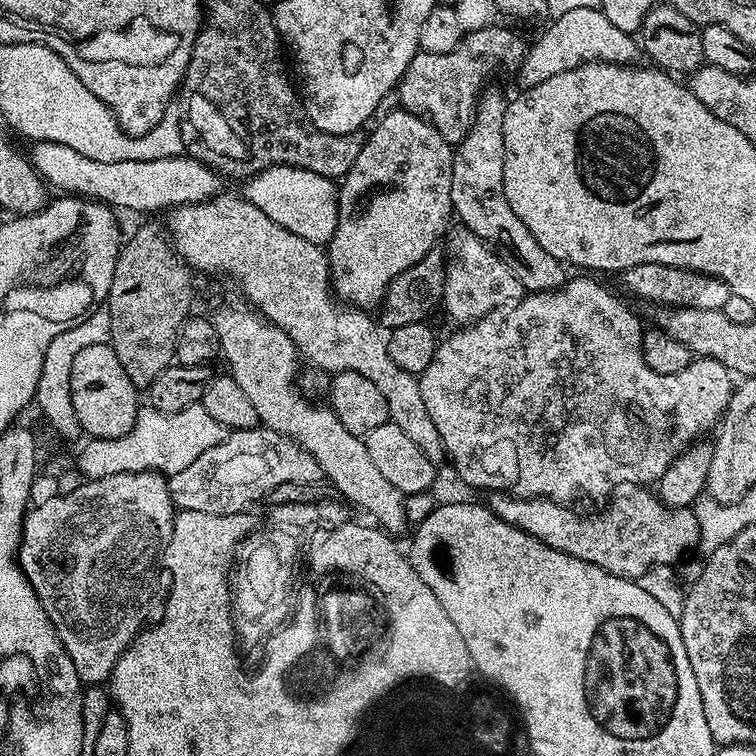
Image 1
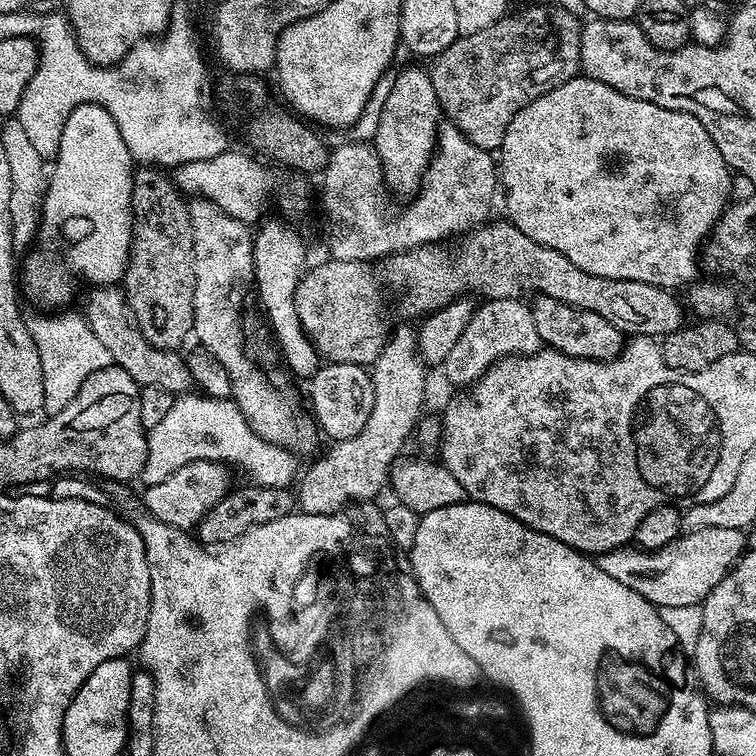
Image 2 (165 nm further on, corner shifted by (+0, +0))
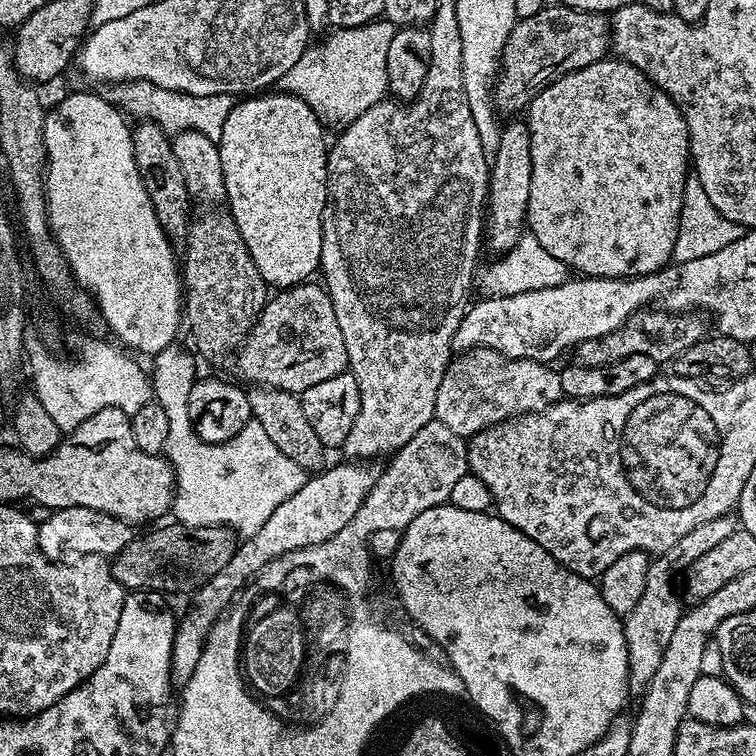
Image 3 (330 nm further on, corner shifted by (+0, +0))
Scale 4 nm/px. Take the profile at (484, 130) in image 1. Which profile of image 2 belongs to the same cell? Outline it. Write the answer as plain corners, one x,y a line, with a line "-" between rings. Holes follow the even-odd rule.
537,295
533,300
536,301
531,301
530,307
541,345
567,356
587,360
612,360
624,348
625,333
618,331
610,322
606,322
606,318
602,318
600,314
575,308
549,296

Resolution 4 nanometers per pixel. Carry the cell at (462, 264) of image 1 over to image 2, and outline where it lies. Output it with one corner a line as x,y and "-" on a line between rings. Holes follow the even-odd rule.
520,298
485,299
477,307
466,330
462,330
462,338
458,338
458,346
450,350
450,358
446,358
442,365
444,376
450,383
471,386
490,365
507,356
529,356
532,352
540,351
542,345
538,330
534,327
532,310
524,302

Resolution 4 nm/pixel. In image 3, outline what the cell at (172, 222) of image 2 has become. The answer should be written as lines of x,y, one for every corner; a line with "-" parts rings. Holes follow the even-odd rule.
142,120
132,128
132,145
134,146
134,162
138,166
142,186
146,186
146,194
154,206
154,214
162,230
169,240
183,241
190,223
190,215
188,216
190,197
186,190
186,178
182,174
182,166
178,158
174,158
172,136
163,132
154,122

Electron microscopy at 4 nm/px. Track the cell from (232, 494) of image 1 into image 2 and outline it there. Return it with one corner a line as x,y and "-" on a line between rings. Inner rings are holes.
195,460
194,462
174,470
170,478
162,478
162,482
149,484
142,492
142,503
148,513
166,526
174,526
192,530
200,523
200,519
230,491
228,484
229,469
215,460

